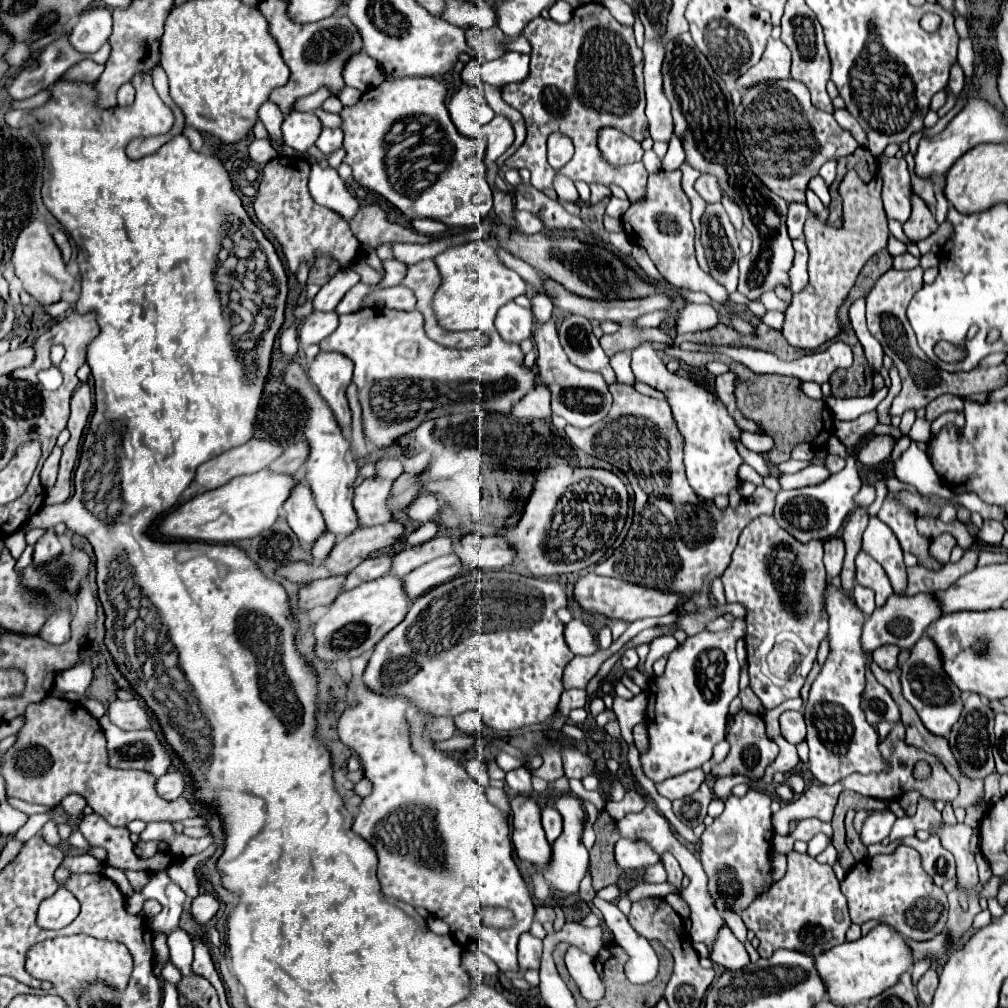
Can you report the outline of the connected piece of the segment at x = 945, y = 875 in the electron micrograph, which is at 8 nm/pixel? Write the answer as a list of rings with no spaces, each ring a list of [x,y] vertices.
[[[909,836],[909,838],[903,838],[901,842],[907,846],[913,846],[921,854],[923,868],[937,886],[943,886],[947,880],[955,878],[953,854],[943,848],[937,836],[931,836],[927,842],[921,842],[917,836]]]

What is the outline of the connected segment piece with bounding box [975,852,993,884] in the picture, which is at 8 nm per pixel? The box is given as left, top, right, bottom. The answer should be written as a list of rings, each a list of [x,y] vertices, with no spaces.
[[[977,852],[975,858],[977,858],[977,866],[979,866],[979,880],[981,880],[981,884],[987,884],[989,878],[993,876],[991,870],[989,870],[989,864],[987,864],[987,860],[985,860],[985,856],[981,852]]]

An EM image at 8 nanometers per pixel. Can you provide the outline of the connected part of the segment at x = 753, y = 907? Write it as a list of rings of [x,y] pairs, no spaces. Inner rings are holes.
[[[791,850],[787,854],[787,874],[783,876],[781,882],[773,884],[765,894],[759,894],[743,912],[741,918],[749,930],[755,932],[755,936],[761,940],[759,944],[759,954],[761,958],[771,958],[771,954],[777,948],[787,948],[787,950],[797,950],[809,956],[819,956],[827,952],[827,948],[835,944],[845,942],[845,932],[851,926],[849,918],[849,908],[847,908],[847,898],[839,890],[839,880],[833,874],[833,868],[829,864],[819,864],[815,858],[807,854],[799,854]]]

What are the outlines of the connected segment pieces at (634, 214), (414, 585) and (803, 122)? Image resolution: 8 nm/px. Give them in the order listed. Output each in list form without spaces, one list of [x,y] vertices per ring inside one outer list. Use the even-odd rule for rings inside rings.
[[[661,170],[649,176],[647,192],[641,200],[633,202],[631,208],[623,214],[623,228],[627,236],[631,236],[639,246],[643,246],[657,266],[657,270],[677,288],[699,290],[711,296],[713,302],[721,304],[727,312],[739,312],[733,304],[729,304],[727,290],[717,284],[709,274],[705,274],[695,260],[695,228],[691,224],[691,202],[681,188],[681,170],[667,172]]]
[[[449,554],[449,556],[437,558],[437,560],[431,560],[431,562],[419,566],[411,574],[407,574],[403,578],[403,582],[405,582],[407,596],[411,600],[415,600],[421,594],[433,590],[435,586],[439,586],[447,580],[453,580],[459,574],[463,574],[463,568],[459,568],[459,560],[455,560],[455,554]]]
[[[779,80],[749,88],[735,118],[737,142],[747,166],[785,202],[805,202],[807,184],[819,174],[819,168],[827,160],[849,156],[859,148],[859,142],[835,122],[833,114],[821,112],[811,104],[807,88],[797,80]]]

